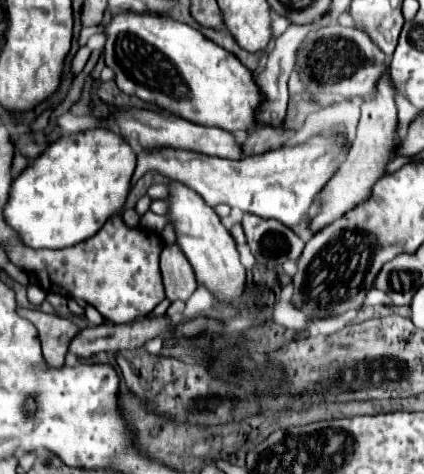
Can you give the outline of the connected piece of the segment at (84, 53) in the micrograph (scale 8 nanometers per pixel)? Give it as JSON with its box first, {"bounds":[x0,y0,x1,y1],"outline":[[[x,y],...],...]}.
{"bounds":[71,45,91,76],"outline":[[[85,45],[81,47],[78,52],[72,57],[71,68],[74,76],[76,76],[83,70],[87,60],[90,57],[91,52],[91,49],[87,45]]]}

